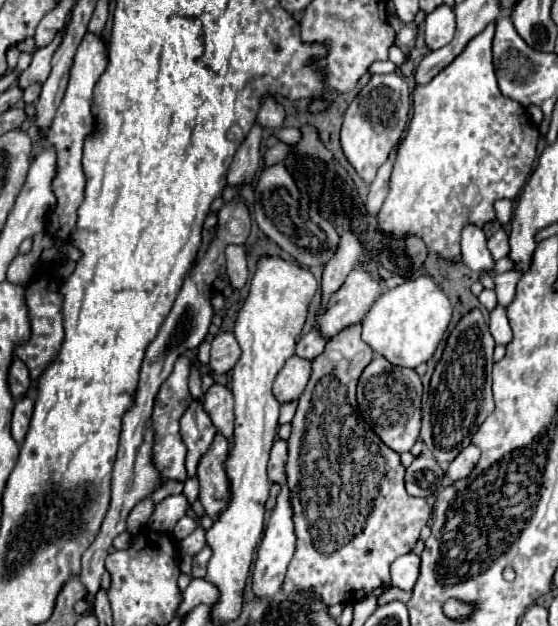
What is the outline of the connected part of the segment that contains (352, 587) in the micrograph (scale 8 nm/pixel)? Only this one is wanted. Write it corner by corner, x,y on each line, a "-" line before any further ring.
360,325
340,331
328,341
324,353
312,359
312,377
300,395
296,415
292,419
292,435
288,439
286,475
292,489
296,553
282,583
282,591
286,595
312,593
324,605
362,601
370,595
370,591
392,583
392,561
414,549
420,539
420,529
430,519
432,511
426,499
410,497
404,489
406,469
400,463
400,455
394,449
382,449
382,441
370,425
364,423
362,417
354,417
358,413
356,383
372,359
374,351
360,339

